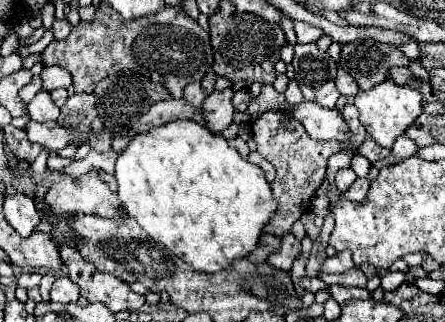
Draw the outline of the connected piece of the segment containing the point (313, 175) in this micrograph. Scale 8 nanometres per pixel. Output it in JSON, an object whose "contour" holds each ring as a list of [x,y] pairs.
{"contour":[[[285,111],[261,113],[251,123],[251,135],[253,135],[253,141],[257,143],[257,151],[267,161],[271,161],[277,169],[277,177],[271,183],[271,189],[273,189],[273,195],[275,195],[279,207],[277,207],[275,217],[265,227],[265,231],[281,237],[285,233],[291,233],[293,223],[299,221],[301,215],[309,209],[311,197],[315,195],[315,191],[319,189],[319,185],[325,179],[327,159],[333,153],[339,153],[343,149],[343,145],[339,141],[315,141],[315,139],[311,139],[305,133],[305,127],[301,123],[293,121],[293,117],[289,117]]]}

